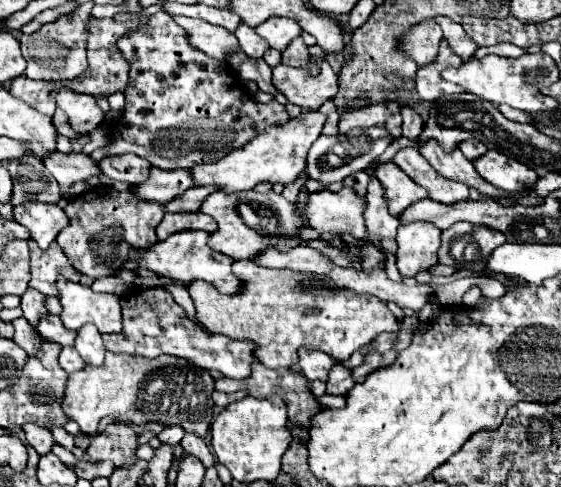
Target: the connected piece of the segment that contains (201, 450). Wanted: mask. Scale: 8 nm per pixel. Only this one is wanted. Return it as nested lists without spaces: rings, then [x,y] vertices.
[[[187,432],[187,434],[183,436],[183,440],[181,440],[181,446],[183,446],[183,450],[185,450],[187,454],[199,458],[199,460],[205,464],[205,468],[209,468],[209,466],[215,464],[213,454],[211,454],[205,438],[201,438],[201,436],[193,434],[193,432]]]

